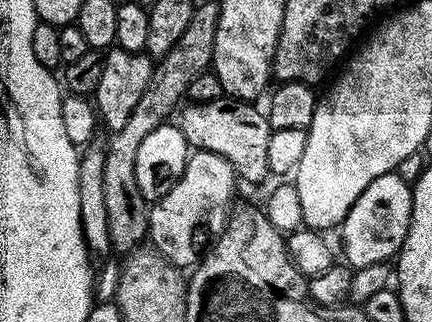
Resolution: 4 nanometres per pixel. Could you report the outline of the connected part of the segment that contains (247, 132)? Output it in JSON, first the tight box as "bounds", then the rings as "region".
{"bounds":[177,98,273,184],"region":[[[234,98],[204,104],[191,102],[178,113],[177,127],[183,131],[192,149],[221,154],[221,158],[235,167],[235,175],[240,181],[248,180],[251,184],[259,184],[271,176],[269,138],[273,129],[266,115],[260,109],[258,112],[255,107],[254,103]]]}

